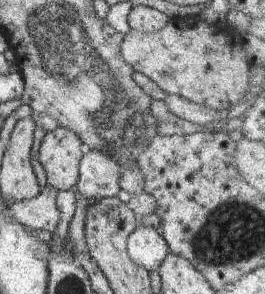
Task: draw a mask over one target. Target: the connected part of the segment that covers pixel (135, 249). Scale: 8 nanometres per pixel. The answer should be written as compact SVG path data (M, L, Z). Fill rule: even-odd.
M140 226L130 234L127 240L127 252L138 266L148 272L158 272L171 251L160 229Z

